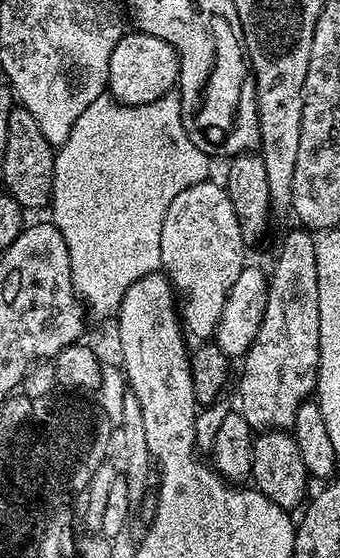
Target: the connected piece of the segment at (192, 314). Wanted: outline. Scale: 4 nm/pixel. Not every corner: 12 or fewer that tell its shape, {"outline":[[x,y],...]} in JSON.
{"outline":[[225,188],[180,191],[162,269],[195,342],[214,336],[248,242]]}

